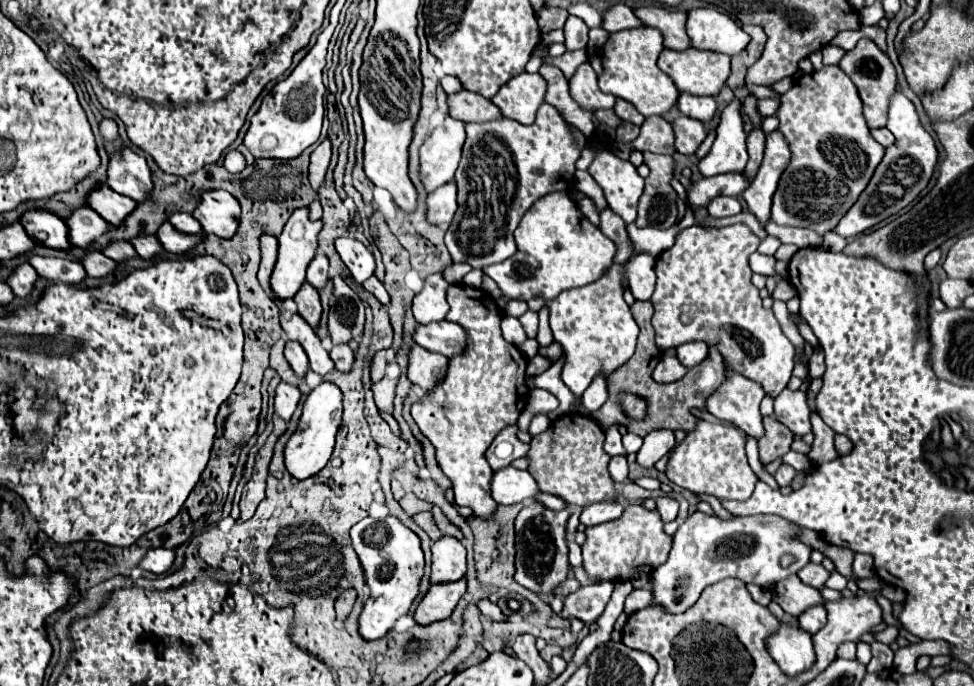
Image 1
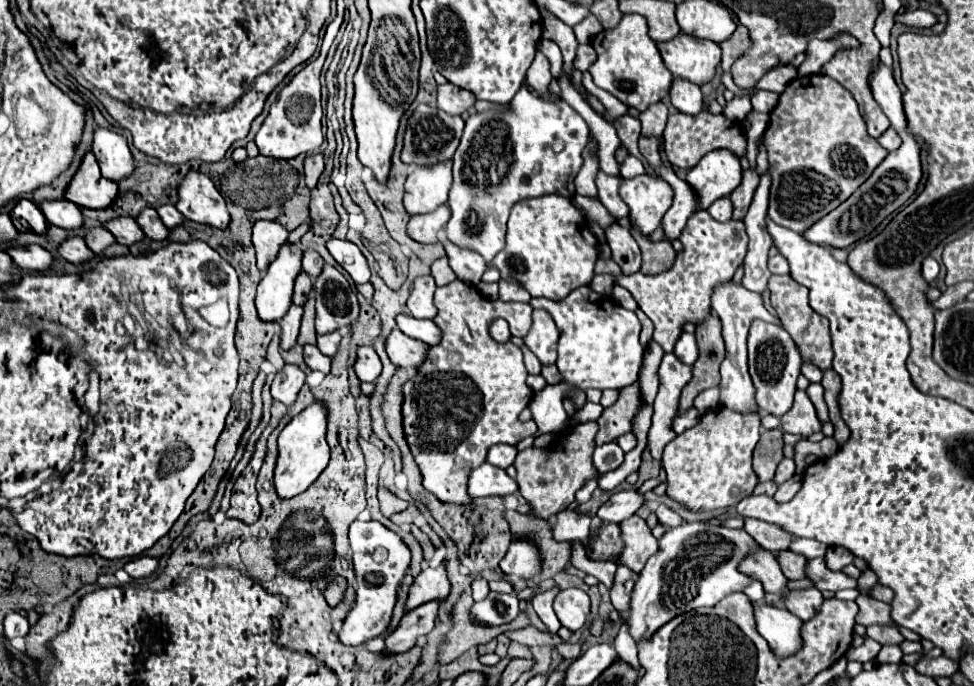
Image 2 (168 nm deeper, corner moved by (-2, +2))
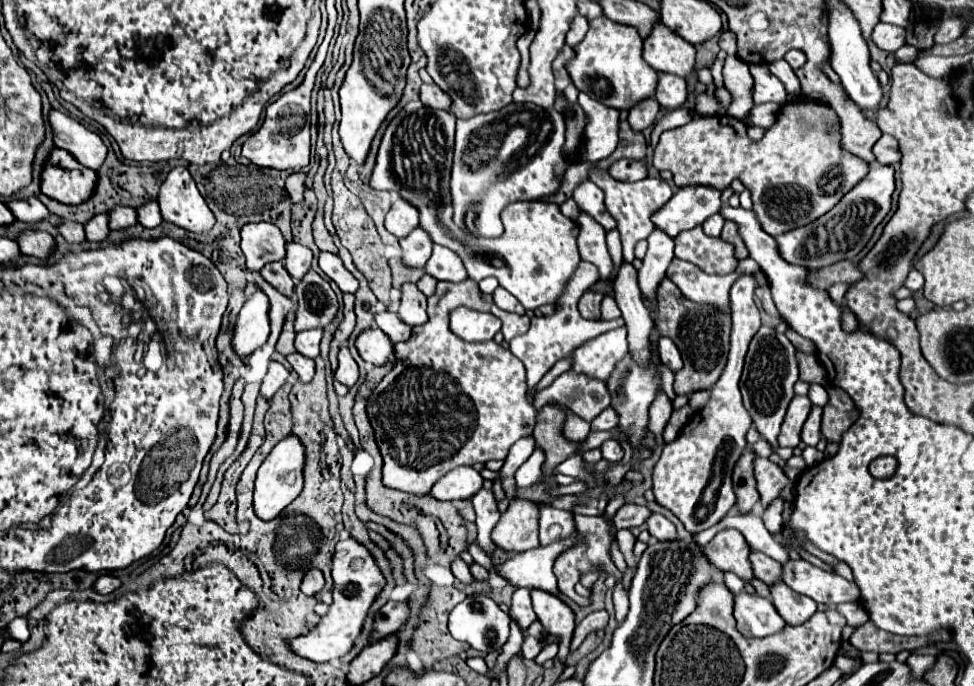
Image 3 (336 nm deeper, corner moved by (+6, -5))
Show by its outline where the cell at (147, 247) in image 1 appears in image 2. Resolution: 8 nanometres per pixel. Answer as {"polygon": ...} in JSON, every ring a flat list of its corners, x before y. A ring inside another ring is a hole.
{"polygon":[[128,216,112,220,110,224,106,224,106,230,110,230,116,236,118,244,124,244,124,246,132,246,132,244,144,240,142,228,136,224,134,218,128,218]]}

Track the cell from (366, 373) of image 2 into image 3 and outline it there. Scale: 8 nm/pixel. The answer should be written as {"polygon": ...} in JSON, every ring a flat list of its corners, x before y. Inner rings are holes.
{"polygon":[[340,347,336,379,338,379,340,383,344,383,346,387,352,387,352,385,358,381,358,365,356,365,356,361,352,359,348,347]]}

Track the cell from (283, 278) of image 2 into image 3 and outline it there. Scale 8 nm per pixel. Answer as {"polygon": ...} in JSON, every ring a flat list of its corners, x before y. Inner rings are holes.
{"polygon":[[256,291,240,309,234,321,232,337,232,349,238,357,248,357,266,343,270,333,266,307,268,307,266,295,262,295,262,291]]}

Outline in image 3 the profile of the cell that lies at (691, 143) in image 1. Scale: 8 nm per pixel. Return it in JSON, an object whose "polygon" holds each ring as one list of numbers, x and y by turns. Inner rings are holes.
{"polygon":[[810,99,786,103,778,113,776,123,759,141,751,141,747,136,744,122,727,114,695,115,688,125,672,131,664,131,660,135,660,143,654,151,654,167,670,169,674,175,676,187,704,185,704,187,714,187,718,191,724,191,726,187,730,187,734,179,740,179,752,195,754,213,758,217,760,227,768,235,780,235,796,227,804,227,814,219,822,217,824,213,828,213,868,173,868,163,862,163,862,159,850,155,848,151,842,151,840,133,836,135,826,133,826,125,830,123,838,123,838,115,834,113,834,109]]}

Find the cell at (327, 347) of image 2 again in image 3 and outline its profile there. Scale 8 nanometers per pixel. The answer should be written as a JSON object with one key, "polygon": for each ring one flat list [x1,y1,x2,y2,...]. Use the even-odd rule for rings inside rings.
{"polygon":[[306,329,306,331,298,331,296,339,294,339,294,347,298,353,316,359,320,355,320,339,322,339,322,329]]}

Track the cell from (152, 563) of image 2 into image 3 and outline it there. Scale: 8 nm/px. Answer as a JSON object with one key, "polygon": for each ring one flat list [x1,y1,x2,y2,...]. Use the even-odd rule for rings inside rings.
{"polygon":[[100,575,100,577,96,579,96,583,92,585,92,589,94,589,96,593,100,593,100,595,108,595,108,593,112,593,118,585,120,585,120,581,118,581,116,577,112,577,112,575]]}

